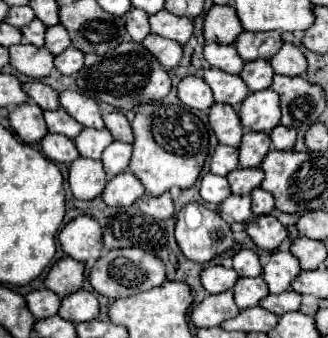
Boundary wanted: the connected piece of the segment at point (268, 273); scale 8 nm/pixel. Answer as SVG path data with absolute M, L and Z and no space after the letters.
M276 250L270 254L270 262L264 266L262 278L266 280L270 294L282 294L290 290L292 280L302 272L298 258L290 250Z

